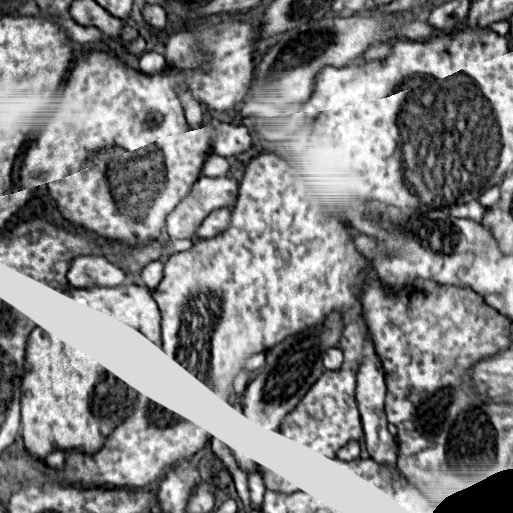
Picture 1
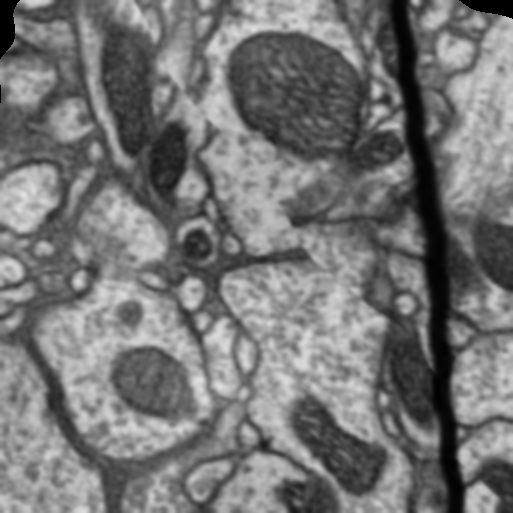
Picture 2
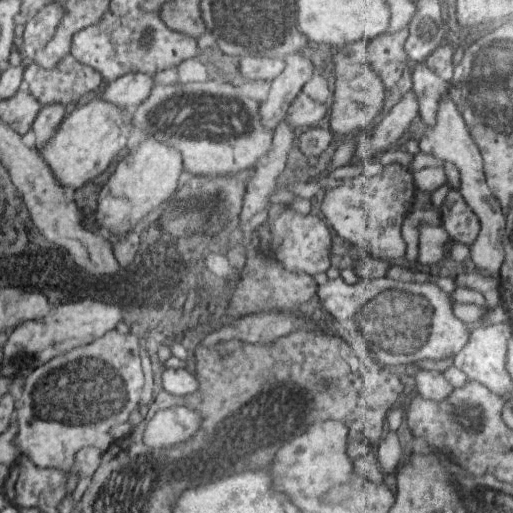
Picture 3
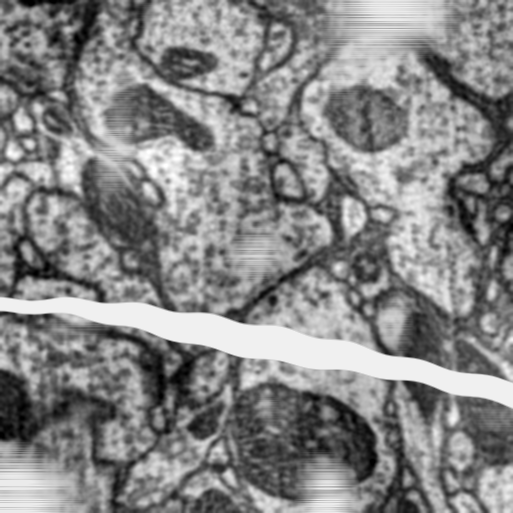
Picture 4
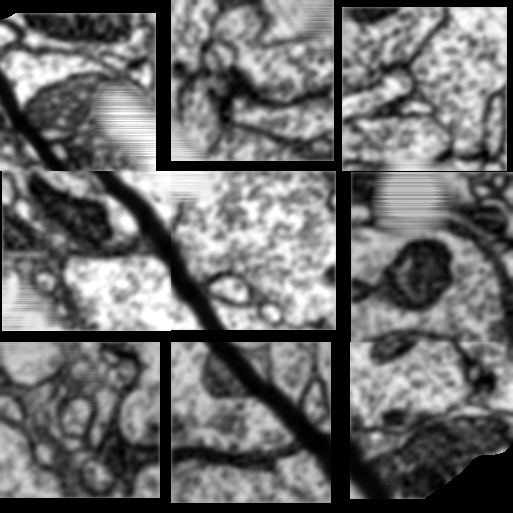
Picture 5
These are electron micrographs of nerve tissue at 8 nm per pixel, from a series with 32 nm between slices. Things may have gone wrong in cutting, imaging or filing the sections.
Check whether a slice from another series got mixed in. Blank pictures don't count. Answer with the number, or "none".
3

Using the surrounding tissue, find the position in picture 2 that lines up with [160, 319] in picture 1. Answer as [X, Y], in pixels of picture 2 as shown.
[291, 459]

